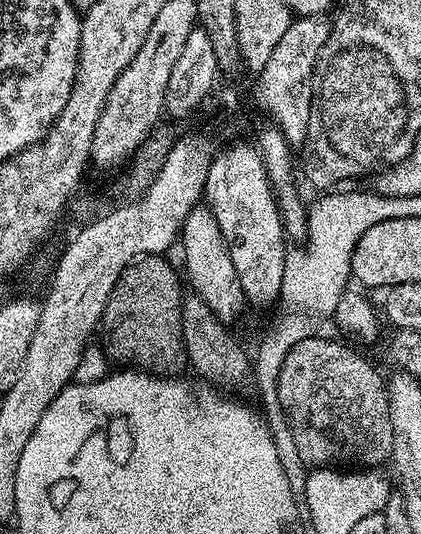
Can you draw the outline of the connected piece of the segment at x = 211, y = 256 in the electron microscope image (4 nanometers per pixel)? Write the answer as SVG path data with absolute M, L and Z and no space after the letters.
M206 205L194 206L189 216L185 216L185 224L181 231L181 246L182 242L183 266L187 269L185 282L188 287L191 285L195 289L192 290L194 297L209 304L209 312L213 312L213 316L217 316L222 322L230 323L231 318L241 317L243 309L248 309L249 303L241 288L237 268L233 268L227 241L221 236L221 230L217 228L217 220Z

